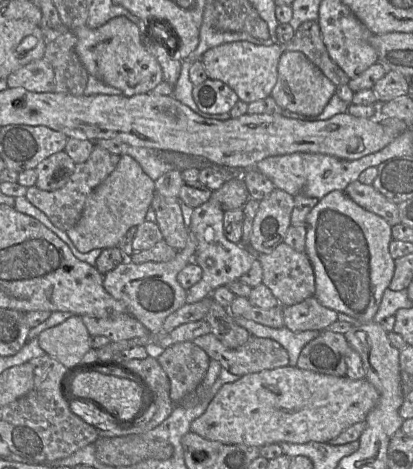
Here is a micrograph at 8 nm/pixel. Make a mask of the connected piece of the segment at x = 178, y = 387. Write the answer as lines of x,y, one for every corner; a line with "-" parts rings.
186,341
165,348
157,361
169,378
172,402
179,404
200,385
210,358
199,346

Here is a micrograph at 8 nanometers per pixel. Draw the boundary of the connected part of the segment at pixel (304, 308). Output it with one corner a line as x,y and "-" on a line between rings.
313,295
302,302
282,307
286,328
292,332
323,331
338,320
338,312
324,307

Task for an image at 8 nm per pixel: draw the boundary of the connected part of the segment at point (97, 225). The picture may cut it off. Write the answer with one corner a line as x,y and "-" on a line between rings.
121,155
114,171
88,195
80,220
66,233
82,253
116,247
130,228
146,220
154,193
155,183
140,164
129,155

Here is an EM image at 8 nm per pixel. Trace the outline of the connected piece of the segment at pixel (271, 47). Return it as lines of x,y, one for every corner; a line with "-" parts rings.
234,41
208,49
201,57
208,78
221,80
247,104
271,96
278,76
279,59
284,46
267,42
256,45
248,41

